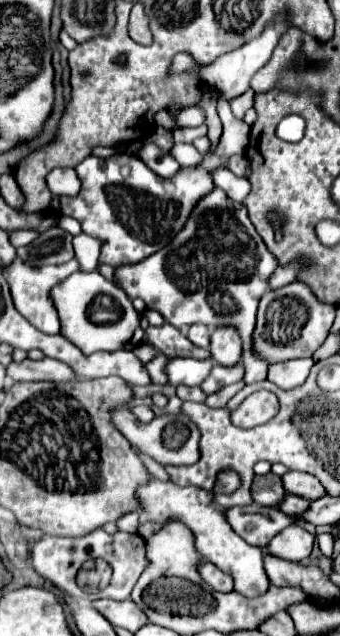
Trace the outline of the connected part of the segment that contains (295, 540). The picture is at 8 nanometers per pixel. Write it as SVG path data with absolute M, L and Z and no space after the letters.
M287 526L283 532L279 532L269 542L269 552L273 556L285 558L285 560L305 560L313 550L313 534L303 530L301 526Z

